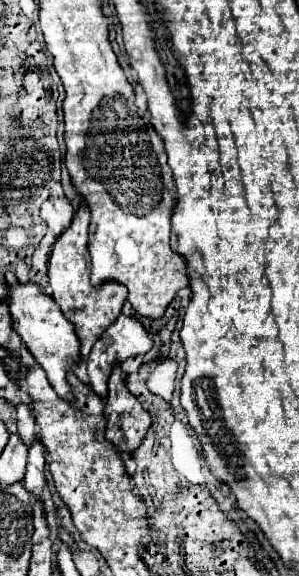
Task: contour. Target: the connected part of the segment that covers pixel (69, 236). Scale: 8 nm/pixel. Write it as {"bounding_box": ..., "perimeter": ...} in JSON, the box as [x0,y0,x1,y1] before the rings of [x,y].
{"bounding_box":[48,204,126,360],"perimeter":[[[82,204],[76,212],[70,228],[58,238],[52,248],[50,264],[48,264],[48,278],[52,286],[52,298],[64,312],[64,316],[74,324],[76,336],[80,340],[80,356],[86,360],[94,342],[106,332],[106,328],[118,318],[122,306],[126,302],[126,288],[116,282],[106,282],[98,288],[90,286],[90,256],[88,256],[88,224],[90,212]]]}

